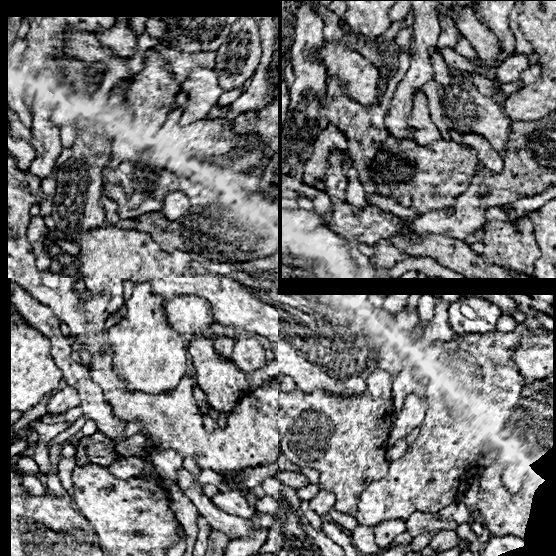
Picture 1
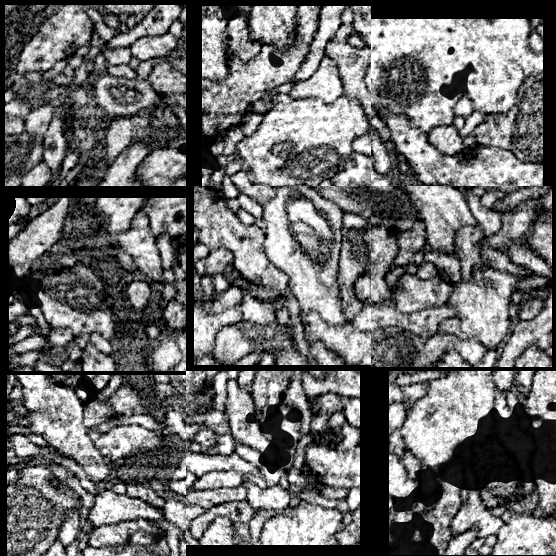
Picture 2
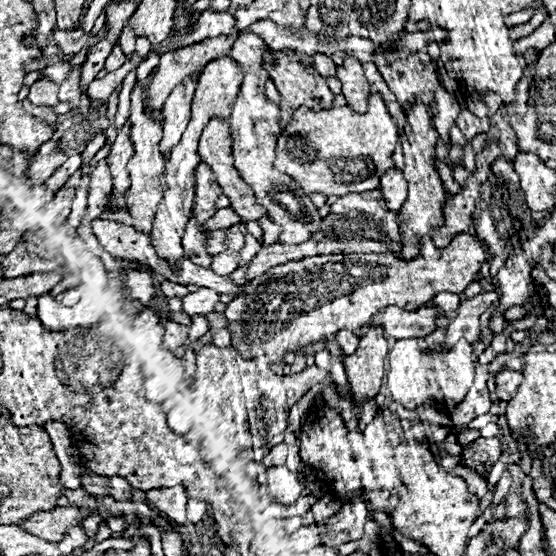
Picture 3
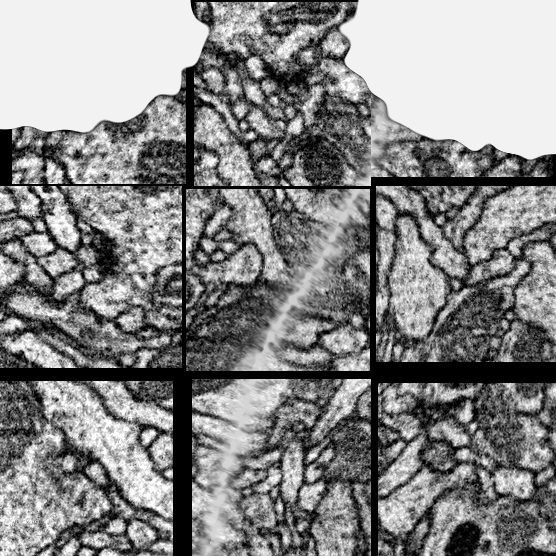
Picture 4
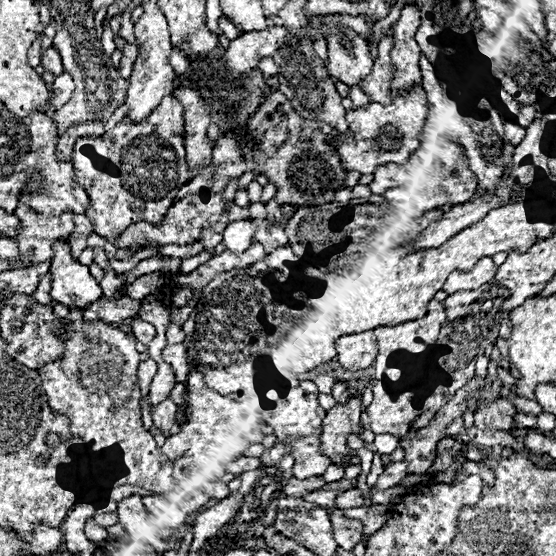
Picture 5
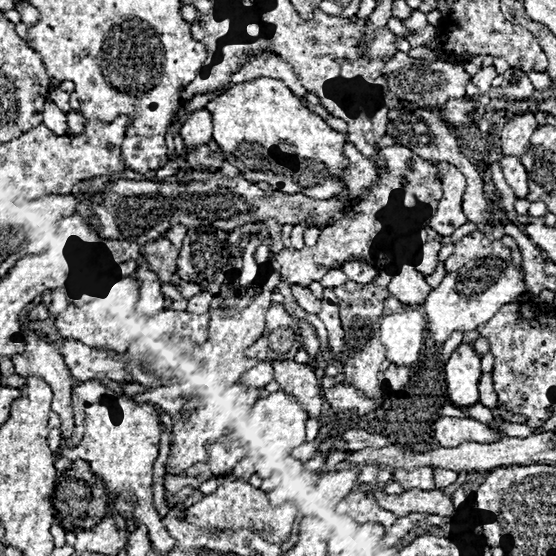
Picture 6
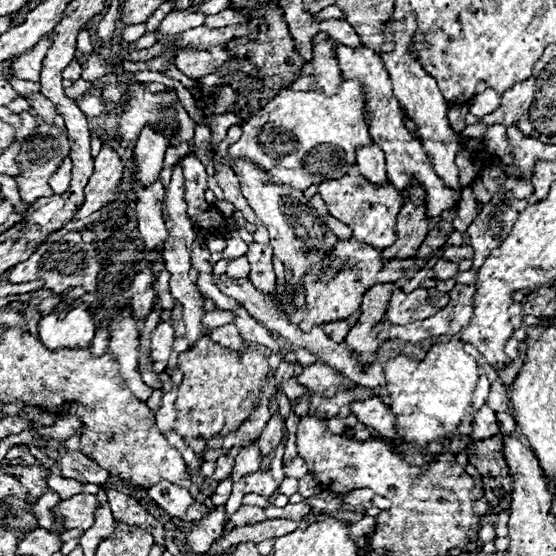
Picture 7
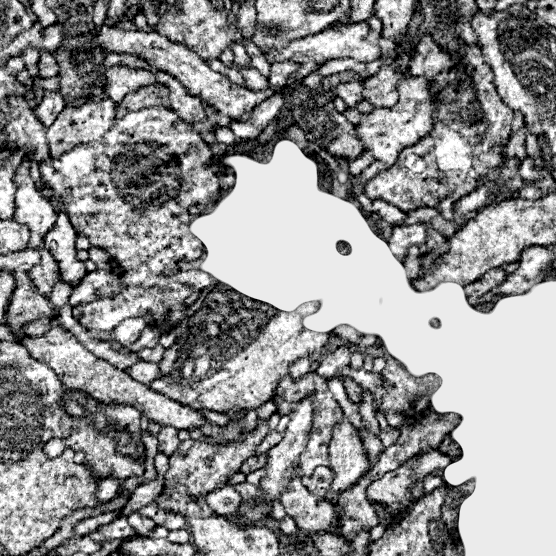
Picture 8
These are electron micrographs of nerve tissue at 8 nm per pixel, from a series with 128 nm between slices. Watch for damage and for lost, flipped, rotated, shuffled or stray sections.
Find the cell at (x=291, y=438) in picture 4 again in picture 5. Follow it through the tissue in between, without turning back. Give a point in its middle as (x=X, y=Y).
(x=301, y=521)

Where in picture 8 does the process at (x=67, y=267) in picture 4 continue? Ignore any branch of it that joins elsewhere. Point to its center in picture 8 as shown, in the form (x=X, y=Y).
(x=45, y=276)

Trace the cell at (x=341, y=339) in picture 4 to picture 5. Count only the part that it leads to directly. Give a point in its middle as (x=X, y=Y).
(x=356, y=352)

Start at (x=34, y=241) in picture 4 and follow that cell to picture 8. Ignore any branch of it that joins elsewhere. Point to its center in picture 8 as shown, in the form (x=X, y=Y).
(x=24, y=260)

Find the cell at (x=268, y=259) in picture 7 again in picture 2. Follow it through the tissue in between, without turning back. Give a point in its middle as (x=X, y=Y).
(x=169, y=174)

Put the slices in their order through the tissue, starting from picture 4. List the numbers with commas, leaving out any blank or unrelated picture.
4, 8, 5, 1, 3, 7, 2, 6

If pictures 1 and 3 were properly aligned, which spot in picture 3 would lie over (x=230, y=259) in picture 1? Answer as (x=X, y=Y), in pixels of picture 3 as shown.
(x=340, y=258)

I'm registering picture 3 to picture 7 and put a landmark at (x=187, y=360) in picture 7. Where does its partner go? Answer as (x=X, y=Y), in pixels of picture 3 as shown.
(x=198, y=363)

